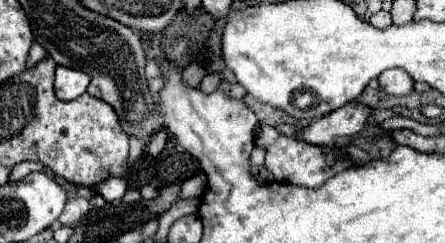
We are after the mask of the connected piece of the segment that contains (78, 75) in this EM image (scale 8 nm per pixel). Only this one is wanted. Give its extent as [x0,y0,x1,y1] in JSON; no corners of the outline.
[55,66,89,100]

